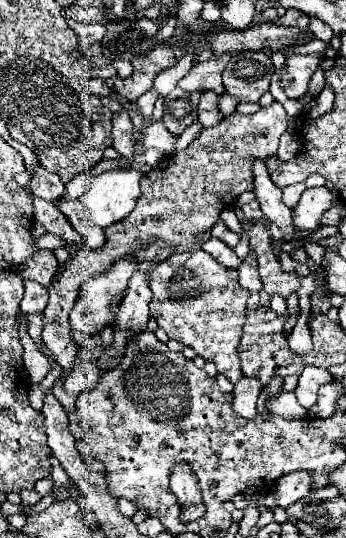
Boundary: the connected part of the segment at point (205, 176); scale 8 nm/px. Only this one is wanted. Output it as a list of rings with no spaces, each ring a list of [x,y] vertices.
[[[277,101],[269,107],[261,107],[253,115],[233,113],[223,119],[223,123],[203,129],[189,147],[167,155],[141,177],[141,195],[135,211],[127,215],[127,219],[115,223],[115,227],[105,229],[105,245],[99,251],[83,247],[73,253],[63,265],[63,271],[49,285],[49,303],[43,311],[43,341],[63,369],[71,369],[77,357],[77,345],[69,327],[69,311],[81,285],[89,277],[107,271],[115,257],[137,255],[143,263],[151,261],[165,247],[173,247],[173,253],[183,251],[183,247],[197,247],[197,235],[209,231],[217,223],[221,209],[229,207],[229,201],[235,201],[241,193],[253,191],[251,163],[277,153],[279,137],[287,131],[287,123],[289,115]]]

